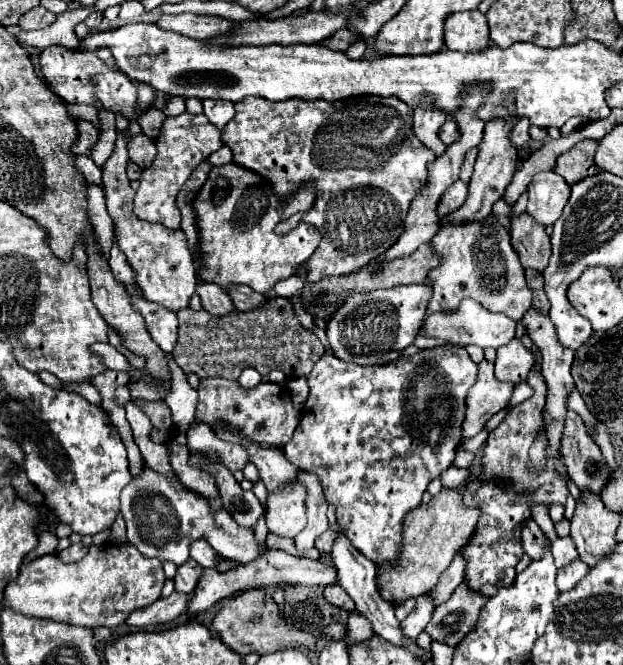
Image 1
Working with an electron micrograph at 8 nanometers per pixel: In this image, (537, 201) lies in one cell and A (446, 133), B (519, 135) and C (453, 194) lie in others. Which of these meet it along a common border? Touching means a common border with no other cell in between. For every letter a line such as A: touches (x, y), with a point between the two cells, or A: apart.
A: apart
B: apart
C: apart

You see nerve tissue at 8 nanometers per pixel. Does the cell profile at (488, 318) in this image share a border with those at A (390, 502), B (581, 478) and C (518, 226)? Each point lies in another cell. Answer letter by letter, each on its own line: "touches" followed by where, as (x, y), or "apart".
A: touches (456, 344)
B: apart
C: apart

